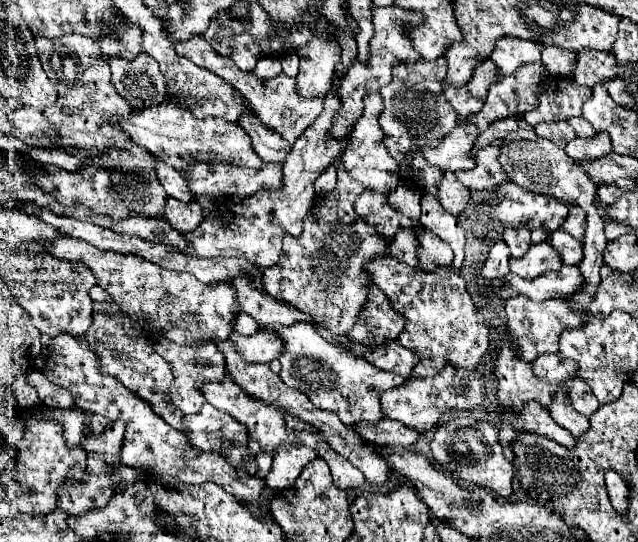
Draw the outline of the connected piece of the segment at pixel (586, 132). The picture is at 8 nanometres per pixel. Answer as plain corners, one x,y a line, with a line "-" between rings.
571,118
571,120
567,120
567,122
575,128
577,136
581,136
581,138
591,138
591,136
597,136
595,128
591,128
591,124
587,124
587,120
583,120
583,118

